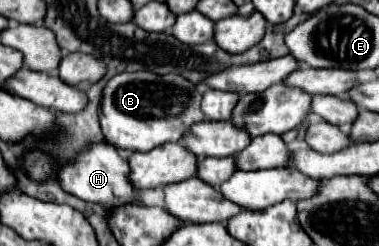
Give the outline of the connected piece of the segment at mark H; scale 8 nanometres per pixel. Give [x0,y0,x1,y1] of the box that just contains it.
[56,143,140,209]

